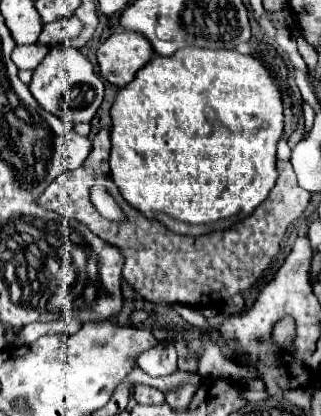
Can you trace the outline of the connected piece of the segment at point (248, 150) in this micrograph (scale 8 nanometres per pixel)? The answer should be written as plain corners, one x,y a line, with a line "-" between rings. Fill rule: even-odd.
129,31
113,33
97,49
101,75
113,85
125,85
111,107
113,147
109,163
113,181
129,205
145,217
165,223
175,233
203,235
227,229
249,217
267,199
277,181
275,147
283,133
281,91
259,59
235,49
183,47
169,57
153,55
155,51
147,37

